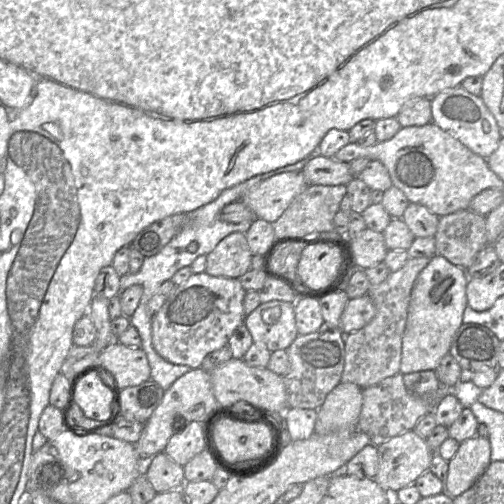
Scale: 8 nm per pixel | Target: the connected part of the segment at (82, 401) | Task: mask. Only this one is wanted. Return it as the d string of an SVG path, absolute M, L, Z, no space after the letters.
M94 372L84 374L78 380L75 391L76 404L88 418L104 420L109 417L112 393Z

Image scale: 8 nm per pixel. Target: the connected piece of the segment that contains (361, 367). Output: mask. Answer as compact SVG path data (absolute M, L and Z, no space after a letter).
M410 258L399 270L391 272L382 283L371 285L367 295L376 313L373 319L358 331L348 333L345 341L345 364L341 382L354 383L364 389L400 372L402 339L406 327L411 292L419 273L430 258Z

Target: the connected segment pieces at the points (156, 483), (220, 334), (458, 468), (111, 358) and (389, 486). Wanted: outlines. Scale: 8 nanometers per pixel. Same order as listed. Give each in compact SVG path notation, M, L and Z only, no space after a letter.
M164 451L143 462L141 474L146 476L157 493L181 488L185 482L183 466Z
M193 273L187 281L177 285L161 308L153 314L152 345L155 351L165 360L191 369L201 367L204 357L228 344L235 329L244 323L244 297L246 290L236 278L214 277L202 273Z
M476 434L464 440L449 461L444 492L452 498L463 494L482 476L491 462L489 438Z
M112 342L99 354L96 362L114 374L121 388L138 385L150 379L150 365L141 347Z
M413 430L390 438L377 450L379 468L374 480L389 494L413 485L420 475L430 470L435 454Z

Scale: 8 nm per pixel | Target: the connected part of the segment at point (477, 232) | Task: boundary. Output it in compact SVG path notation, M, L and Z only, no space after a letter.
M470 209L440 216L434 238L436 241L436 254L445 257L452 264L466 270L471 266L479 251L488 245L485 216Z

